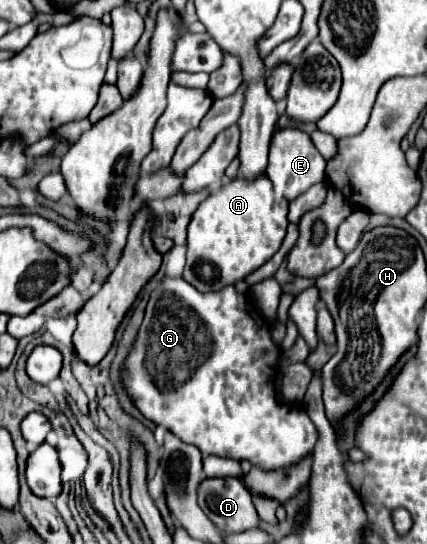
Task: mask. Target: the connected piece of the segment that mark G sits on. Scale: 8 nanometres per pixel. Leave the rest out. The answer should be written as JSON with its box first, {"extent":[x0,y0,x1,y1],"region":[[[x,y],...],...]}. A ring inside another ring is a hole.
{"extent":[126,277,316,469],"region":[[[166,277],[162,281],[160,291],[156,293],[156,297],[150,297],[148,307],[146,307],[146,315],[144,321],[140,325],[138,331],[138,339],[134,343],[134,349],[126,361],[126,369],[128,369],[128,377],[126,377],[126,385],[128,385],[128,393],[134,399],[136,407],[140,409],[140,413],[158,423],[164,425],[166,429],[178,433],[178,437],[182,441],[188,441],[192,445],[196,445],[204,455],[220,455],[220,457],[232,457],[232,459],[248,459],[254,465],[260,465],[262,469],[278,469],[278,467],[288,467],[296,461],[300,461],[306,453],[310,453],[316,445],[316,435],[314,435],[314,423],[306,417],[306,411],[302,407],[290,409],[282,403],[276,401],[276,393],[274,393],[274,385],[272,385],[272,377],[276,373],[278,367],[278,359],[280,359],[280,349],[278,345],[272,343],[270,339],[270,331],[268,325],[264,323],[264,319],[256,313],[256,309],[252,307],[252,303],[246,301],[246,297],[242,293],[238,293],[234,289],[234,285],[228,285],[220,291],[214,293],[200,293],[198,289],[194,289],[188,281],[178,281],[178,279],[170,279]]]}

